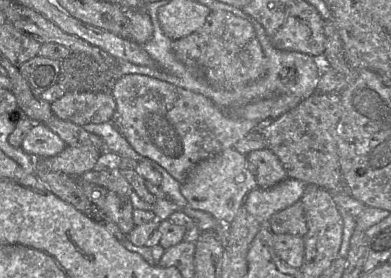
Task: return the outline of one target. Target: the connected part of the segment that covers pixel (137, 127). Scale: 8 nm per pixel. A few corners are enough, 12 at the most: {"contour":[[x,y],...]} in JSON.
{"contour":[[122,75],[111,122],[181,184],[198,162],[304,100],[227,115],[201,94]]}

